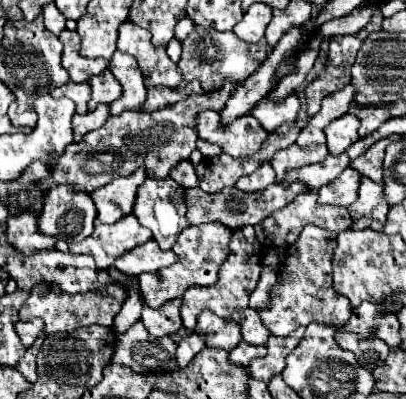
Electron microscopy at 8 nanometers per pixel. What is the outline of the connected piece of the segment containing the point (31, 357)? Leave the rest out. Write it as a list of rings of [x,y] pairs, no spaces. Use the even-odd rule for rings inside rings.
[[[39,337],[39,339],[27,349],[27,353],[21,357],[21,361],[17,363],[19,373],[21,373],[27,381],[31,381],[31,383],[37,381],[37,373],[35,373],[35,357],[37,357],[37,353],[39,353],[41,343],[43,343],[43,337]]]

